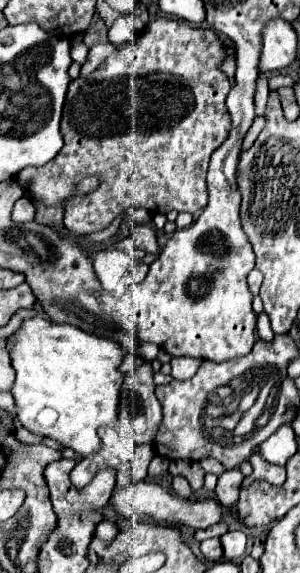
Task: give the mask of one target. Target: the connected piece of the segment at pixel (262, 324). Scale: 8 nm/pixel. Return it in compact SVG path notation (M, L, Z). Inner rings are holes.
M262 312L260 316L258 316L258 336L262 338L262 340L272 340L272 336L274 336L274 332L272 332L272 328L270 328L270 320L268 320L268 314L266 312Z

